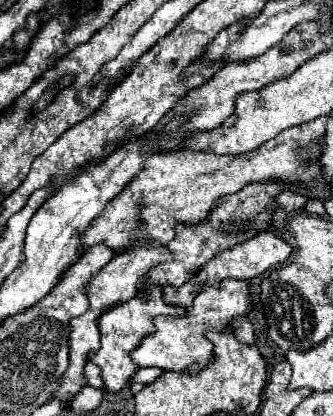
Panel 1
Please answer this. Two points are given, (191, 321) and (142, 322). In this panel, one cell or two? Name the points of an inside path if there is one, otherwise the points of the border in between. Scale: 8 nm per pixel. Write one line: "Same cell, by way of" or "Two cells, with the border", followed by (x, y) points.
Two cells, with the border (139, 342), (144, 336), (147, 336), (147, 333), (151, 333), (155, 329), (153, 319), (156, 316), (181, 316), (186, 313), (187, 309)

